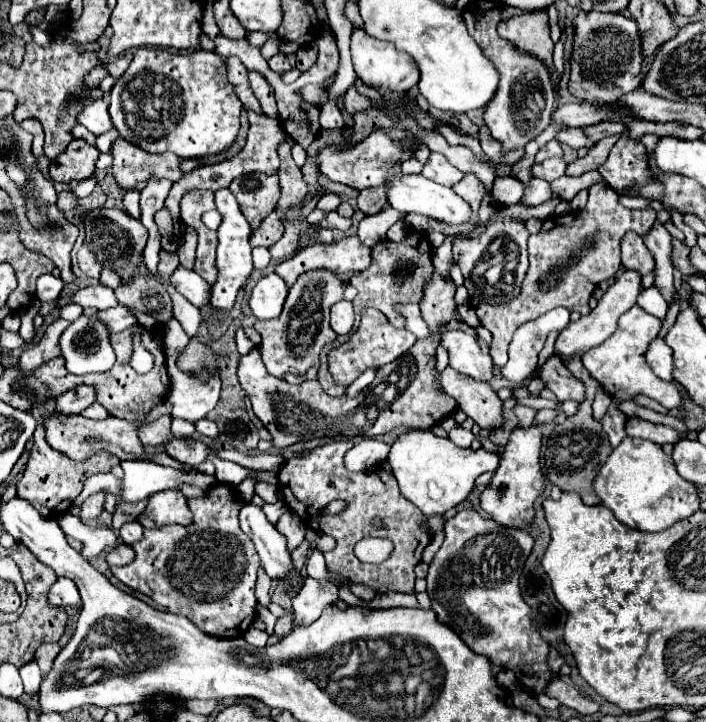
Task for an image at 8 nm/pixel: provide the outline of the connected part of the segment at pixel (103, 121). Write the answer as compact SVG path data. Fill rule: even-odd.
M94 99L90 105L86 105L82 115L78 117L78 121L80 121L80 125L84 125L94 135L108 131L112 127L112 121L108 115L106 99Z

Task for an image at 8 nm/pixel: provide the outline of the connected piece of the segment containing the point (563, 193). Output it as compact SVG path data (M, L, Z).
M588 171L588 173L578 175L578 177L564 175L564 177L560 177L560 179L556 179L556 181L552 183L552 189L554 189L554 193L556 193L558 197L570 201L570 199L574 199L574 195L576 195L578 191L588 189L590 185L600 183L600 181L602 181L602 175L600 175L598 171Z

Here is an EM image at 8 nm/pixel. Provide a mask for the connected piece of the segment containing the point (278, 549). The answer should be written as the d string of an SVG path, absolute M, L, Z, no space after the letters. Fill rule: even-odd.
M246 503L240 509L240 527L254 541L266 573L272 579L284 579L284 575L292 571L292 561L286 549L286 539L266 519L264 511L256 507L254 503Z

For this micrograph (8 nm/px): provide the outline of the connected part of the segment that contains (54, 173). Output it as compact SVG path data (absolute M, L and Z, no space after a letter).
M74 139L72 145L68 145L68 149L58 157L58 161L50 165L50 179L60 183L88 179L94 173L98 155L100 151L94 145L84 139Z

